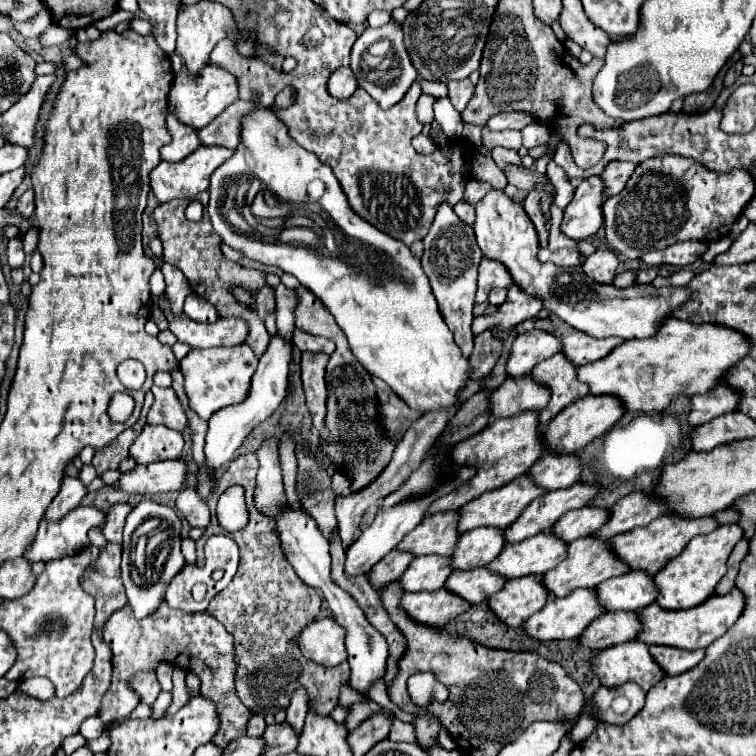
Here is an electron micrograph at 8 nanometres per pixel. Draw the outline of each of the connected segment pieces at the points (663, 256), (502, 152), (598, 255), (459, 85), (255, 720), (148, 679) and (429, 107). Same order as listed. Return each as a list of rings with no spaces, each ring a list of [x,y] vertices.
[[[683,241],[677,245],[669,245],[669,249],[663,251],[651,251],[645,253],[645,257],[641,257],[643,263],[647,265],[691,265],[693,261],[697,261],[701,257],[701,253],[707,249],[707,243],[703,241]]]
[[[493,147],[491,155],[493,155],[493,161],[497,163],[497,167],[501,167],[503,171],[505,171],[509,165],[523,167],[523,163],[521,163],[517,151],[509,151],[509,149],[503,149],[503,147]]]
[[[597,247],[597,251],[585,259],[585,263],[581,265],[581,269],[593,281],[597,281],[597,283],[609,283],[615,277],[617,265],[619,265],[619,257],[617,257],[617,253],[613,253],[613,249]]]
[[[461,79],[461,81],[449,81],[447,87],[449,87],[449,97],[451,97],[453,107],[455,107],[457,111],[463,111],[465,105],[467,105],[467,101],[469,101],[471,95],[473,95],[475,85],[473,85],[469,79]]]
[[[253,715],[247,725],[247,735],[259,737],[259,735],[263,735],[263,731],[265,731],[265,719],[261,715]]]
[[[153,671],[151,673],[137,673],[137,677],[133,677],[133,681],[129,681],[129,689],[139,695],[141,703],[147,703],[147,705],[153,705],[153,701],[157,699],[157,695],[161,691],[159,681]]]
[[[421,95],[417,101],[417,119],[421,125],[429,125],[433,121],[433,103],[435,97],[433,95]]]

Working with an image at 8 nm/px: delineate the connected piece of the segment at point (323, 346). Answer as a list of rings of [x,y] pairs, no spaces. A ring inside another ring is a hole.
[[[295,329],[293,331],[293,343],[301,351],[313,351],[313,353],[317,353],[317,351],[333,353],[335,351],[335,344],[331,340],[319,337],[319,335],[303,333],[303,329]]]

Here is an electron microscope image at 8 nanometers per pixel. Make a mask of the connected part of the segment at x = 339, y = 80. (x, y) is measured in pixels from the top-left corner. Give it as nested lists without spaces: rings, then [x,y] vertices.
[[[341,67],[341,69],[337,69],[337,71],[331,73],[327,89],[329,89],[329,93],[333,97],[337,97],[337,99],[349,99],[355,93],[357,79],[355,79],[355,75],[351,71],[353,69],[349,69],[349,67]]]

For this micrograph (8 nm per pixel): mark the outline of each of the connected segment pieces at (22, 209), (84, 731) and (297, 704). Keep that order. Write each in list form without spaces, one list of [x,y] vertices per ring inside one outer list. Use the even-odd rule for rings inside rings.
[[[27,189],[27,191],[19,197],[19,201],[17,201],[17,211],[19,211],[21,215],[25,215],[27,219],[31,219],[31,215],[33,215],[33,211],[35,211],[35,201],[33,201],[33,197],[35,197],[33,189]]]
[[[87,717],[83,723],[81,723],[81,729],[79,733],[85,737],[85,739],[97,739],[101,733],[103,733],[103,723],[99,721],[99,717]]]
[[[297,689],[297,693],[293,693],[289,709],[287,709],[287,721],[289,725],[293,725],[293,729],[297,733],[301,733],[303,729],[303,721],[307,715],[307,701],[305,701],[305,689]]]

